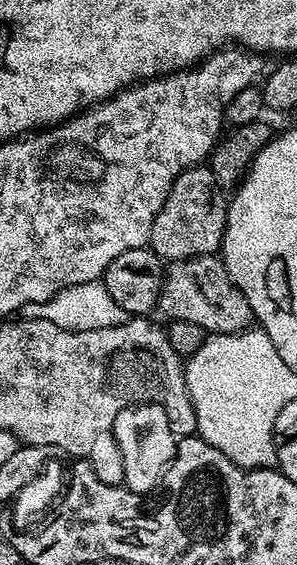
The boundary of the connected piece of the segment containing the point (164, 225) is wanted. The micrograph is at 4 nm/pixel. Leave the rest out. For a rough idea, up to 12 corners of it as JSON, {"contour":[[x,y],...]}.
{"contour":[[208,165],[174,181],[150,249],[162,261],[216,255],[228,209]]}

